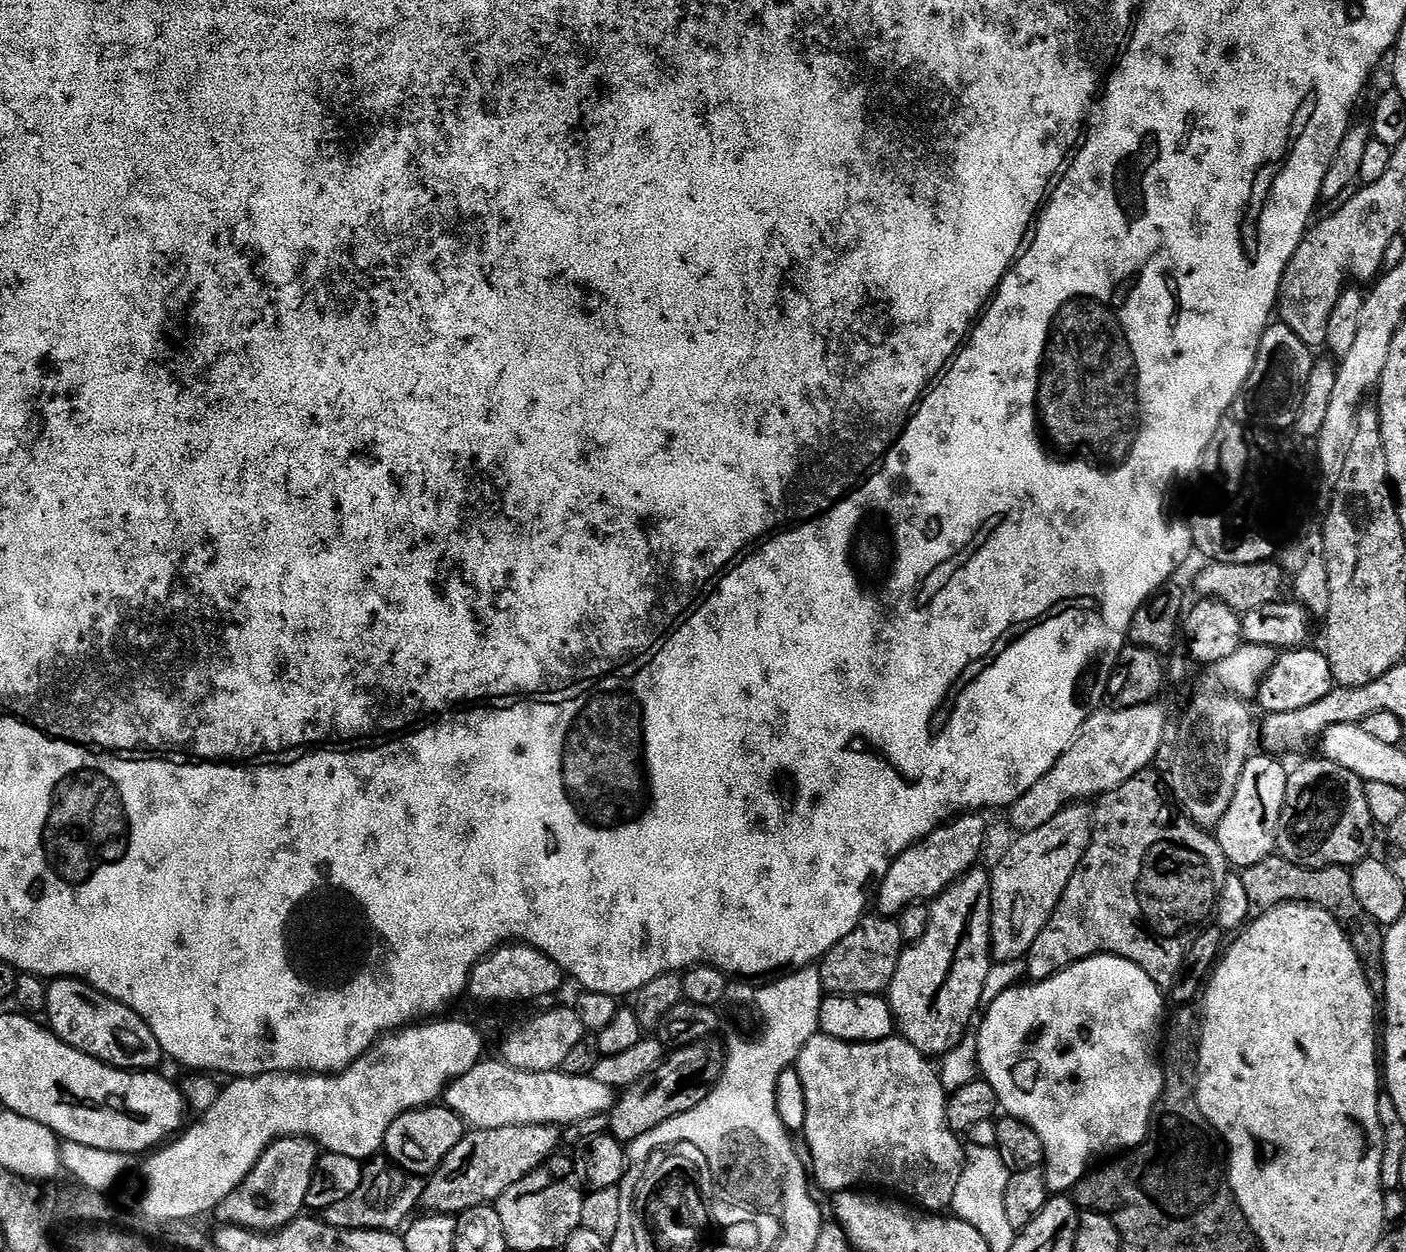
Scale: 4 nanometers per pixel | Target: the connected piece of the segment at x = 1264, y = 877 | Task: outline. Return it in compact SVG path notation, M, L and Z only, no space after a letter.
M1273 854L1262 862L1243 869L1239 873L1242 886L1246 886L1246 898L1250 898L1250 917L1266 914L1271 908L1283 904L1313 904L1326 910L1337 920L1350 938L1354 950L1364 963L1364 973L1373 992L1380 994L1384 990L1384 933L1385 929L1358 902L1354 895L1354 882L1347 868L1330 866L1329 868L1307 868L1290 862L1284 856Z

